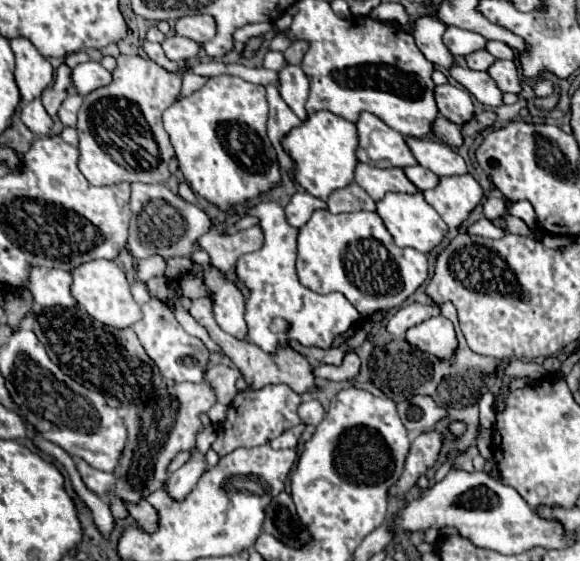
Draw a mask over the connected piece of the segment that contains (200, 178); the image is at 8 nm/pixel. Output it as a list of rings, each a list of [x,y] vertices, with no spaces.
[[[229,74],[209,78],[205,86],[201,86],[197,92],[175,102],[163,112],[163,126],[175,148],[179,170],[185,182],[197,196],[205,198],[221,212],[229,212],[237,204],[257,198],[281,182],[277,152],[267,138],[267,114],[269,106],[265,98],[265,88]]]

